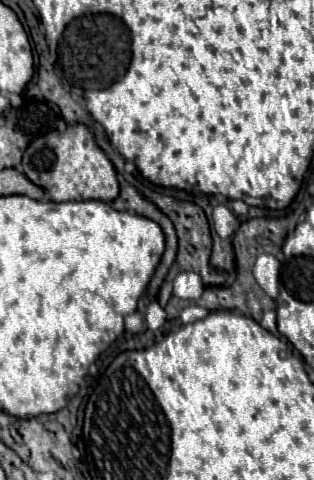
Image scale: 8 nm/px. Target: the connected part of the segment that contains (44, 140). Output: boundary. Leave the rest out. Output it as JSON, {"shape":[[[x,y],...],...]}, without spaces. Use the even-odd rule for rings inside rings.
{"shape":[[[85,125],[67,127],[65,133],[51,133],[33,139],[21,161],[23,175],[41,187],[51,201],[113,201],[119,195],[119,183],[115,169],[107,155],[95,145],[91,131]]]}

